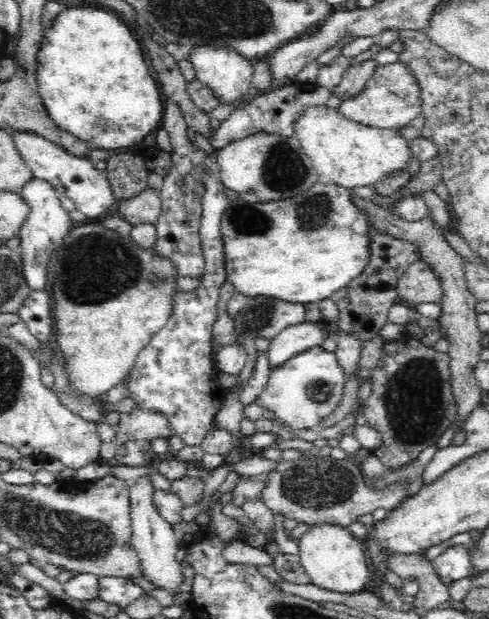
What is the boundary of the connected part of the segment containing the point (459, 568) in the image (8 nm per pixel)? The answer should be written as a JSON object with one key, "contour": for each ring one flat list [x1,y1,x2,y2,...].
{"contour":[[463,544,447,547,433,564,437,576,445,586,470,576,469,569,472,567,467,545]]}

